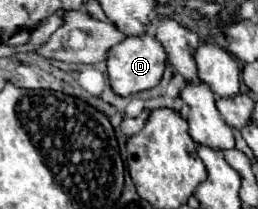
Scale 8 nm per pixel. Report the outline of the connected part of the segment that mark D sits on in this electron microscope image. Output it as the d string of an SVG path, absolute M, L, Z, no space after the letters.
M144 34L144 36L138 36L138 38L126 38L124 42L116 44L108 52L110 86L118 96L124 96L124 98L134 96L142 90L154 88L164 74L164 66L166 66L166 52L164 52L162 44L152 34Z

